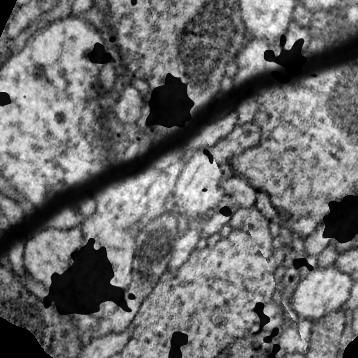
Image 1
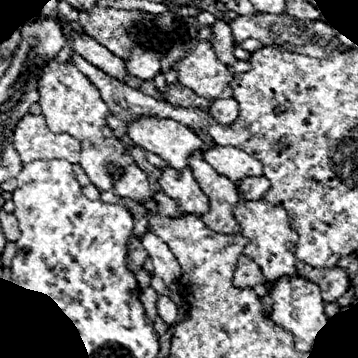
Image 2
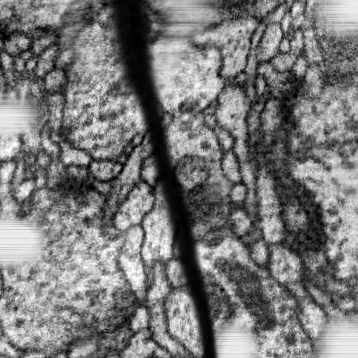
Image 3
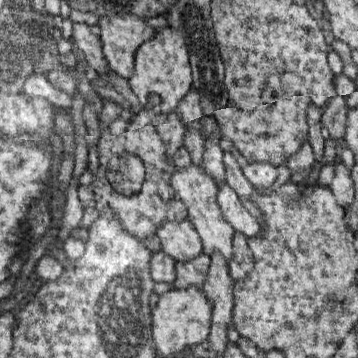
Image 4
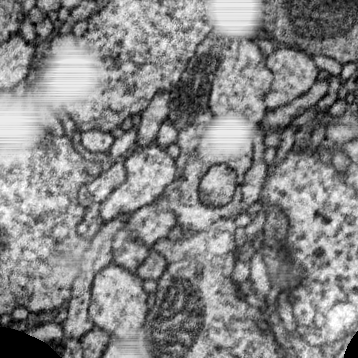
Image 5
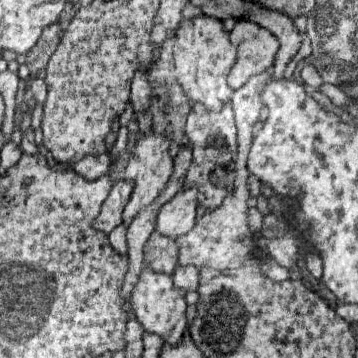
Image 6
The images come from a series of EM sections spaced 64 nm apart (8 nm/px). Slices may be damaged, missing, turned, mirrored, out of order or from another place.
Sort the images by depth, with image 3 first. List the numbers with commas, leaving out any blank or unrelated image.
3, 4, 5, 1, 6, 2

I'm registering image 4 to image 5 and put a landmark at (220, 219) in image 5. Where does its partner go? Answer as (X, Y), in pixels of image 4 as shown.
(113, 206)

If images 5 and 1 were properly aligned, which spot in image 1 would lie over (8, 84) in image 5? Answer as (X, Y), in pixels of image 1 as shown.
(326, 267)

